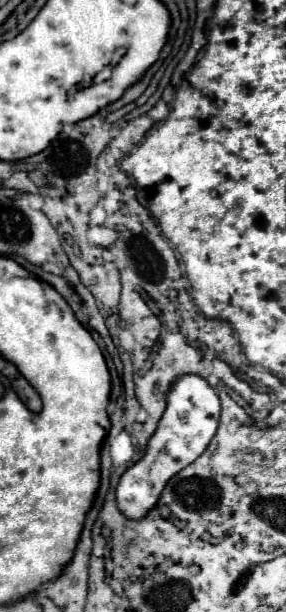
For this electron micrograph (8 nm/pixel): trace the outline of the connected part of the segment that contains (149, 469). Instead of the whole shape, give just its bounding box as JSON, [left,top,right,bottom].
[117,373,219,521]

